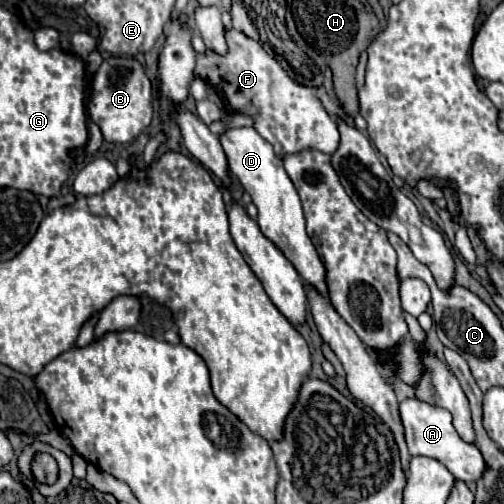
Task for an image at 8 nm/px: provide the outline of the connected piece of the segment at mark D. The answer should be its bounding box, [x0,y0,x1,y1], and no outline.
[219,127,329,297]

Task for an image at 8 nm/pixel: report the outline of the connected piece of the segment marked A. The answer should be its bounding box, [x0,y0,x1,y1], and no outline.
[399,397,489,483]

